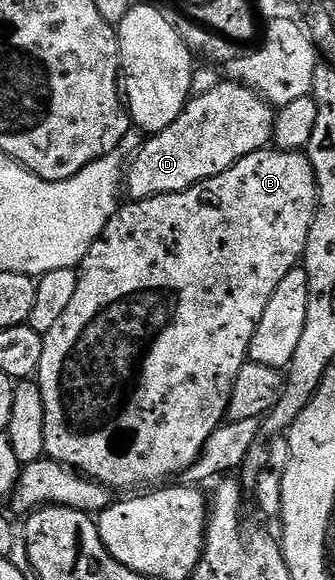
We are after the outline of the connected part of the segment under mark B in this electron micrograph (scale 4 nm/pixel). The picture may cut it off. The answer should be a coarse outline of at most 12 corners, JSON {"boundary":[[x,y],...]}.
{"boundary":[[307,154],[117,206],[43,335],[45,456],[183,476],[301,266]]}

